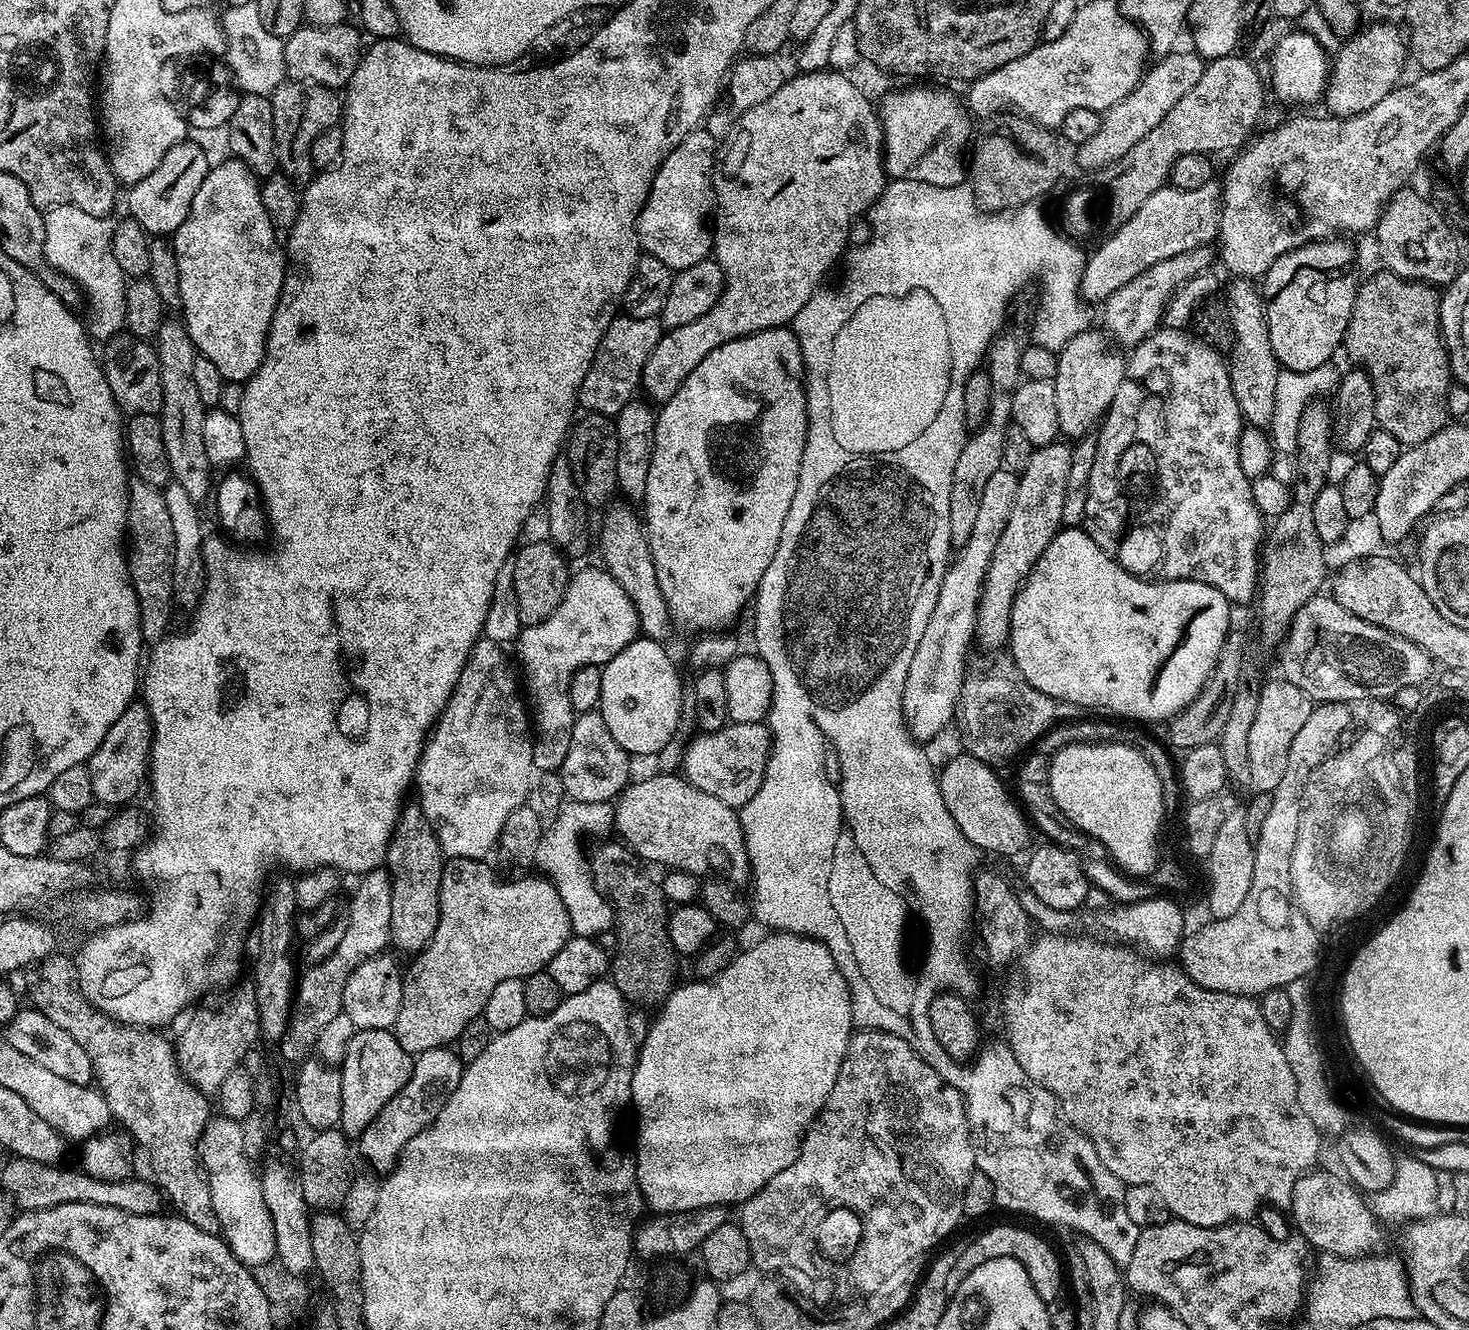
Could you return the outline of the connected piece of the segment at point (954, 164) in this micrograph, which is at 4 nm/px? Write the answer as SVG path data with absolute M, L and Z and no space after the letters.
M914 88L906 92L890 93L878 104L878 115L880 127L884 129L884 170L889 177L927 182L930 186L958 186L965 183L966 153L973 139L973 121L961 101L959 104L954 97L944 92L935 92L932 88Z

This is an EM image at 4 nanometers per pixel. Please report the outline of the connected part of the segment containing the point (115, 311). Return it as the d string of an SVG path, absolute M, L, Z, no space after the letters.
M58 206L44 212L44 256L48 259L49 269L66 274L80 285L87 303L92 303L91 331L96 331L98 335L104 336L103 338L117 335L125 327L126 318L126 277L114 258L113 225L108 223L105 217L86 214L86 210L78 210L74 206Z

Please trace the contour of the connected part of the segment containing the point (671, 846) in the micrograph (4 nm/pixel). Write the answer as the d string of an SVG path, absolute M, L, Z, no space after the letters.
M658 774L638 782L631 781L614 802L613 827L621 835L621 841L645 863L660 864L666 866L665 869L684 871L695 876L723 874L736 886L749 883L750 869L739 811L726 806L726 802L718 802L714 794L698 790L683 775Z

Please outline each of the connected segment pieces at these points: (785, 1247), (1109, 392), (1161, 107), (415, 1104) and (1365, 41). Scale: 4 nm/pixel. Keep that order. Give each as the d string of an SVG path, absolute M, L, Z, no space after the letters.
M860 1030L853 1035L846 1058L842 1062L842 1070L838 1070L838 1078L826 1098L823 1108L812 1122L812 1127L804 1134L804 1140L800 1143L800 1153L786 1166L786 1170L781 1170L758 1190L745 1204L739 1205L738 1223L742 1234L746 1234L746 1242L750 1246L750 1258L752 1259L751 1267L761 1268L762 1273L768 1274L773 1269L783 1269L787 1276L790 1276L796 1285L807 1289L813 1288L819 1296L829 1294L834 1288L834 1282L839 1282L844 1268L846 1266L846 1282L850 1282L850 1266L842 1264L842 1258L848 1258L848 1254L842 1254L842 1248L848 1247L848 1242L858 1240L858 1212L864 1212L860 1216L862 1224L862 1234L864 1234L864 1246L860 1256L854 1258L856 1264L852 1264L852 1274L854 1274L854 1284L864 1284L860 1288L873 1288L880 1284L880 1280L893 1270L899 1268L900 1264L911 1260L921 1249L933 1251L939 1240L944 1240L956 1227L959 1226L960 1220L964 1216L962 1210L962 1194L966 1194L966 1182L970 1182L973 1172L977 1171L976 1167L976 1145L974 1143L974 1133L968 1124L968 1109L964 1107L964 1098L954 1086L950 1086L902 1038L898 1038L889 1032L874 1032L871 1030Z
M1089 330L1078 334L1065 348L1060 349L1056 357L1058 370L1052 385L1054 406L1058 406L1061 437L1072 442L1078 441L1084 436L1095 433L1098 425L1107 416L1108 408L1114 402L1114 394L1118 394L1118 386L1122 386L1124 381L1126 360L1115 350L1117 351L1110 343L1109 337L1100 330L1098 332Z
M1173 50L1168 55L1159 57L1155 61L1157 64L1153 63L1145 71L1139 86L1130 94L1126 94L1122 102L1118 102L1101 115L1098 134L1094 134L1090 142L1079 145L1082 167L1088 168L1087 170L1105 168L1106 165L1122 158L1122 154L1134 150L1134 146L1138 146L1138 142L1142 142L1142 138L1146 138L1146 134L1150 134L1150 130L1154 130L1154 126L1158 126L1158 122L1162 122L1166 114L1174 110L1178 98L1182 98L1186 90L1192 89L1198 83L1198 78L1202 78L1204 73L1204 57L1199 56L1195 50L1180 51Z
M451 1047L431 1048L419 1053L415 1057L410 1082L382 1106L378 1118L358 1138L358 1152L365 1156L380 1174L392 1171L397 1160L400 1159L400 1151L422 1130L426 1130L438 1118L442 1106L454 1094L458 1086L461 1074L464 1073L465 1065Z
M1397 24L1364 26L1345 39L1348 41L1344 49L1331 61L1328 87L1322 97L1322 104L1331 115L1343 118L1362 114L1382 102L1401 83L1400 75L1404 72L1404 63L1409 63L1410 49L1405 29Z

